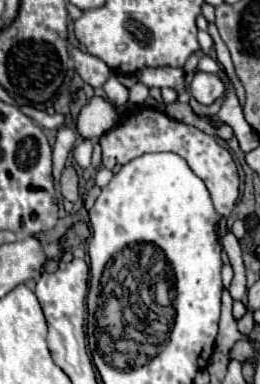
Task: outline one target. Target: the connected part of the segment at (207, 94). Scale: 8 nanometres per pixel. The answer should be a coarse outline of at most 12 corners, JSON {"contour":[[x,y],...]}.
{"contour":[[197,73],[189,93],[203,105],[223,95],[223,81]]}

